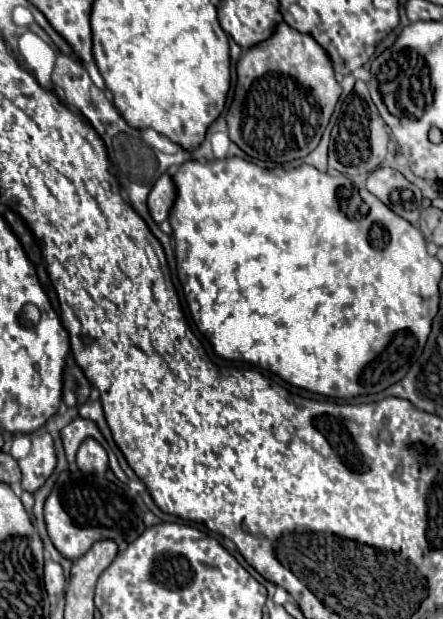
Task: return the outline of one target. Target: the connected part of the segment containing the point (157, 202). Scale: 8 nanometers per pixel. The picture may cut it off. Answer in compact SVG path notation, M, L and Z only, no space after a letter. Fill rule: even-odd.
M164 173L156 185L152 187L150 195L148 195L148 209L150 209L150 215L152 219L160 225L164 219L168 219L170 215L170 209L176 201L176 185L174 185L174 179L170 173Z

